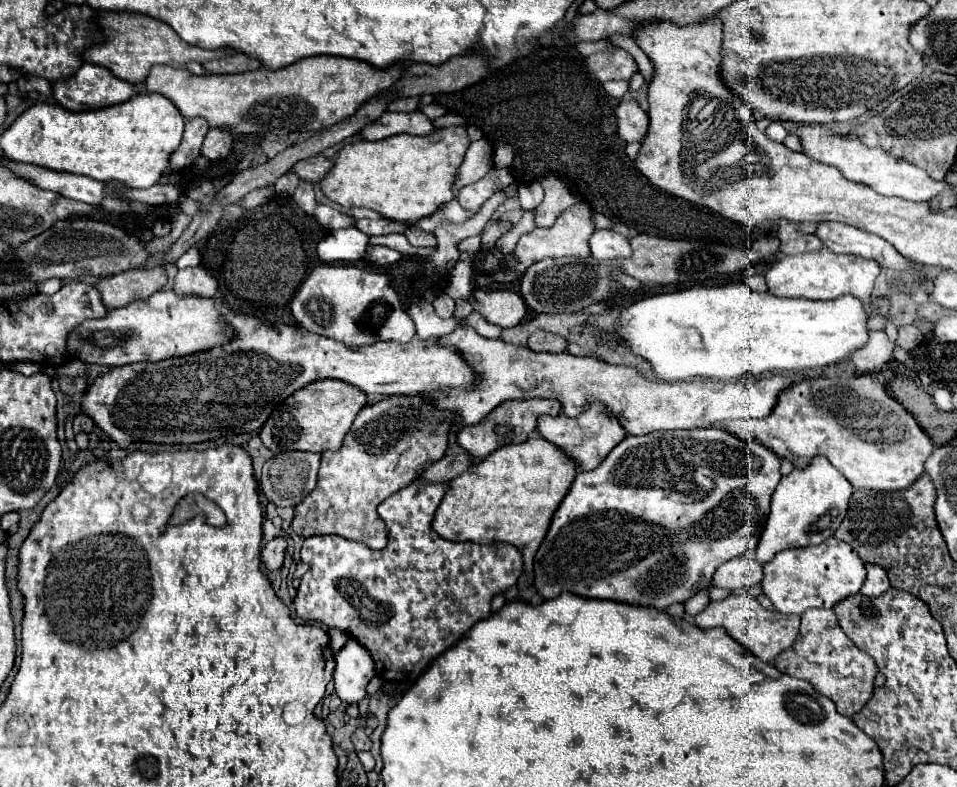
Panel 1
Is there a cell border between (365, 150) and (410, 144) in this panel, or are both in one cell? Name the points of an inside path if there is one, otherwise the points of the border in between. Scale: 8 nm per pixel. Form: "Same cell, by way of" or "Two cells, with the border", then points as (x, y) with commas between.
Same cell, by way of (400, 148)

